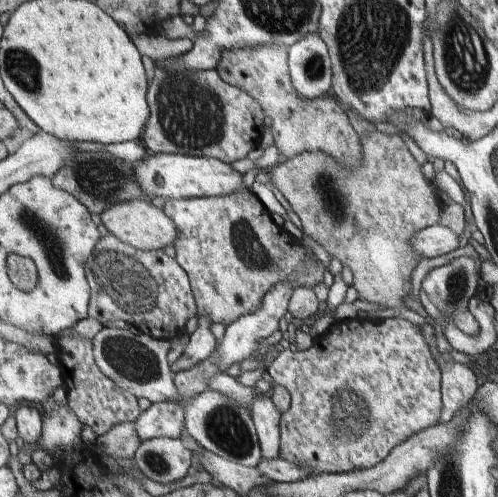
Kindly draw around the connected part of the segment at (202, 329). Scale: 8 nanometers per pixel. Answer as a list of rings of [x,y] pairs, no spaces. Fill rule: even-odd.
[[[209,315],[198,316],[199,327],[190,335],[191,341],[186,345],[186,350],[172,366],[174,372],[185,371],[203,363],[210,358],[219,348],[218,338],[212,332],[213,319]]]

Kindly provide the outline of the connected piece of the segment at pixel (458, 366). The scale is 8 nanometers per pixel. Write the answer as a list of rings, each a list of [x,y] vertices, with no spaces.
[[[441,354],[437,363],[441,368],[440,424],[450,422],[458,410],[466,408],[474,400],[479,386],[471,370],[472,365],[455,362],[449,356]]]

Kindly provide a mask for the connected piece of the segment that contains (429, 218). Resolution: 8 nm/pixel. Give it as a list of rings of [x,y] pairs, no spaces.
[[[376,130],[364,135],[365,159],[360,169],[345,167],[333,156],[316,151],[289,159],[286,164],[266,174],[270,176],[270,184],[280,189],[293,204],[302,220],[303,231],[322,244],[332,258],[338,258],[352,270],[359,298],[387,304],[388,308],[404,307],[402,298],[411,294],[411,275],[420,261],[411,249],[411,236],[427,226],[437,224],[440,206],[432,186],[424,180],[420,166],[402,142],[402,134],[387,135]]]

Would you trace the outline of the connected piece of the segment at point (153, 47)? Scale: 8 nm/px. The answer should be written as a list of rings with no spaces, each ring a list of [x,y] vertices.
[[[129,33],[128,35],[130,35],[134,44],[138,46],[140,54],[153,59],[155,62],[178,57],[191,51],[196,46],[196,40],[193,38],[170,39],[161,34],[151,36],[146,33],[134,35]]]

